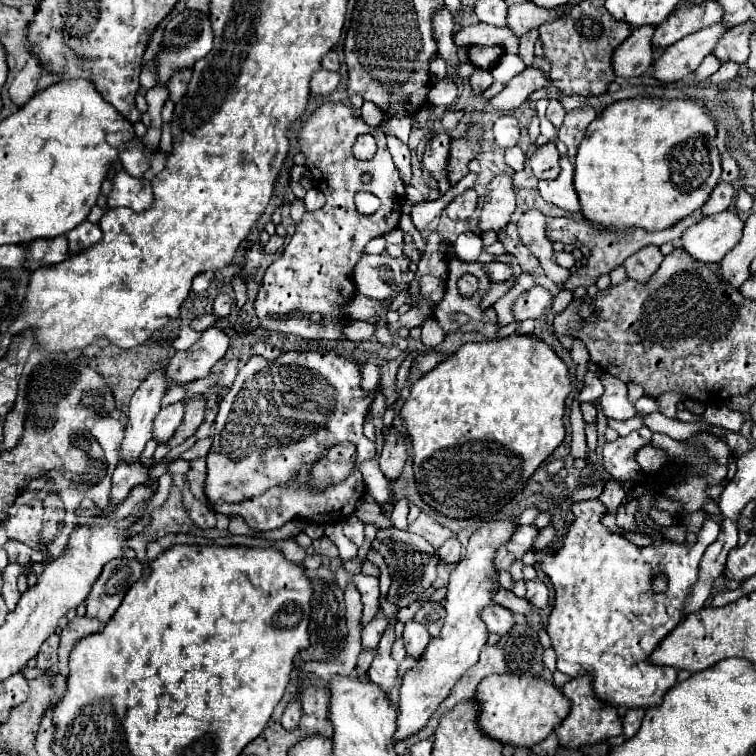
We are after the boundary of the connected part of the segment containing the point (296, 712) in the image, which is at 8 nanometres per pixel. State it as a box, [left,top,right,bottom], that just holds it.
[279,703,301,729]

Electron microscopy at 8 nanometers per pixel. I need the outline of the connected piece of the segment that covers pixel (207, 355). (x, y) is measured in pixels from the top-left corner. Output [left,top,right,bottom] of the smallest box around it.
[165,327,229,383]

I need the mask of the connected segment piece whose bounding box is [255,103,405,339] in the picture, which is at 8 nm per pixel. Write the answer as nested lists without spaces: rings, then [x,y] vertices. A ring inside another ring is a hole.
[[[323,103],[317,107],[301,125],[297,139],[305,157],[305,167],[313,177],[313,185],[323,191],[327,201],[319,211],[303,215],[283,255],[265,271],[255,311],[265,329],[299,335],[303,339],[345,339],[341,327],[347,317],[341,309],[355,295],[353,267],[371,239],[397,229],[401,205],[405,203],[405,185],[393,165],[383,131],[379,131],[379,127],[369,127],[343,103]],[[361,133],[371,133],[377,139],[379,151],[371,161],[357,161],[351,153],[351,147]],[[363,173],[373,175],[369,185],[361,183]],[[361,189],[371,191],[381,201],[381,207],[373,215],[361,215],[355,211],[353,195]],[[291,311],[297,313],[291,317]],[[303,311],[319,311],[323,321],[313,323]]]

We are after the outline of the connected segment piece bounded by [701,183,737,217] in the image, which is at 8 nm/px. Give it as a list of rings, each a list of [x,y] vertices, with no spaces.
[[[719,183],[719,185],[713,189],[713,195],[707,199],[705,207],[701,207],[703,217],[709,217],[709,215],[715,215],[715,213],[721,213],[721,211],[729,209],[735,193],[737,193],[737,191],[735,191],[729,183]]]

